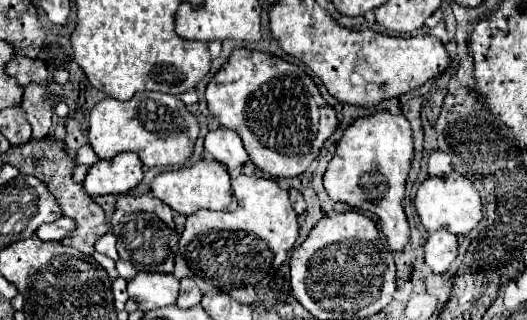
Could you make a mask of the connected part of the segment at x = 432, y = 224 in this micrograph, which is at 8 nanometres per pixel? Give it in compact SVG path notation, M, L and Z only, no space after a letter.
M452 172L448 176L432 176L426 182L422 182L418 186L414 202L416 202L416 212L428 232L448 230L448 232L460 236L460 234L468 234L482 220L480 194L478 194L476 186L472 184L472 180L458 172Z

